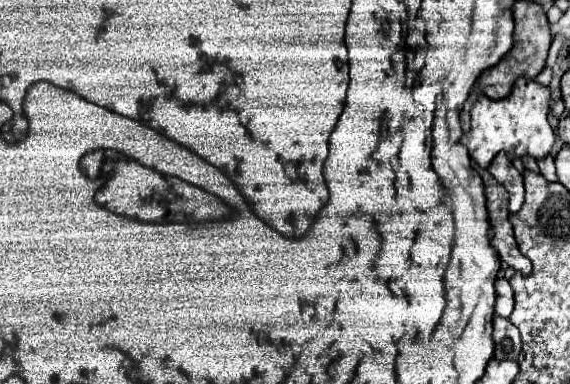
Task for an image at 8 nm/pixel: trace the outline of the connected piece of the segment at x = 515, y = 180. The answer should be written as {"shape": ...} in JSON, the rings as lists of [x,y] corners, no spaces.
{"shape":[[[505,152],[497,154],[487,170],[497,178],[497,182],[501,182],[507,188],[507,192],[509,192],[509,212],[517,212],[523,204],[523,178],[521,178],[521,172],[515,170],[515,166],[511,164],[511,160],[507,158]]]}

